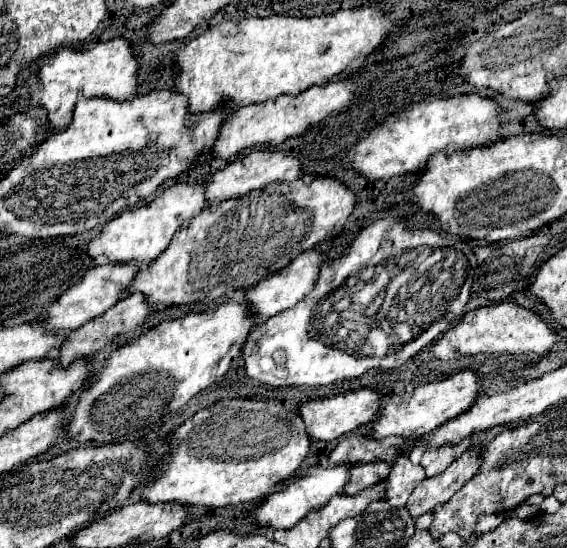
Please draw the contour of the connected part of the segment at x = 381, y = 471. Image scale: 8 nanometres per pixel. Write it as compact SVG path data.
M378 461L378 463L358 463L352 467L352 481L348 481L348 489L344 489L346 495L360 495L366 489L372 489L374 485L382 483L388 473L390 473L390 465L386 461Z

